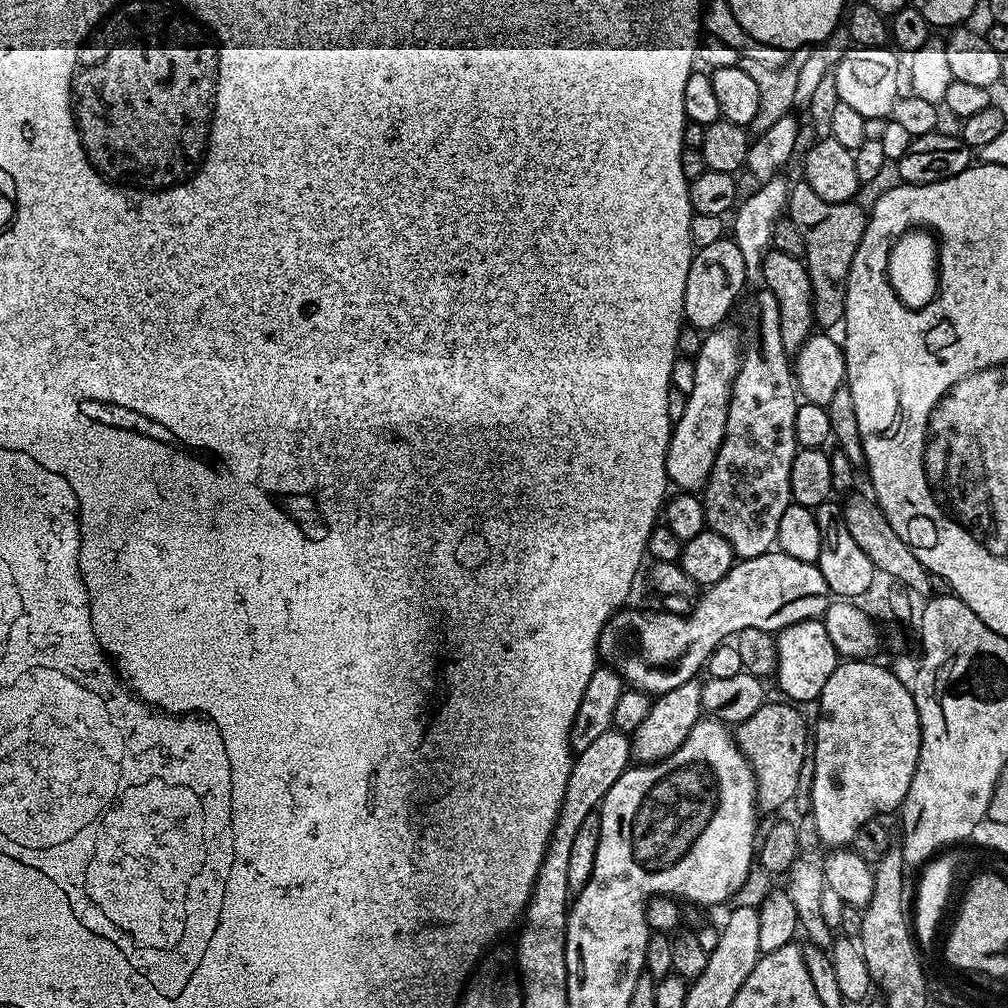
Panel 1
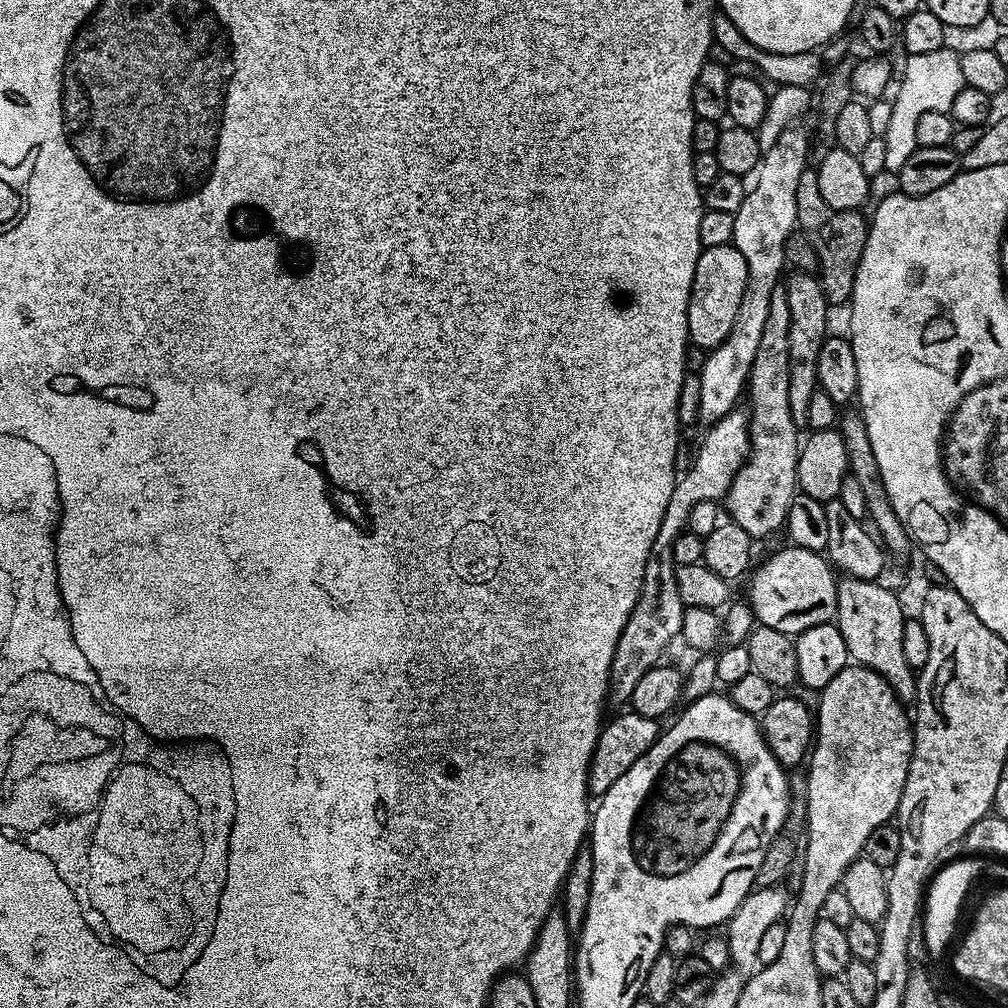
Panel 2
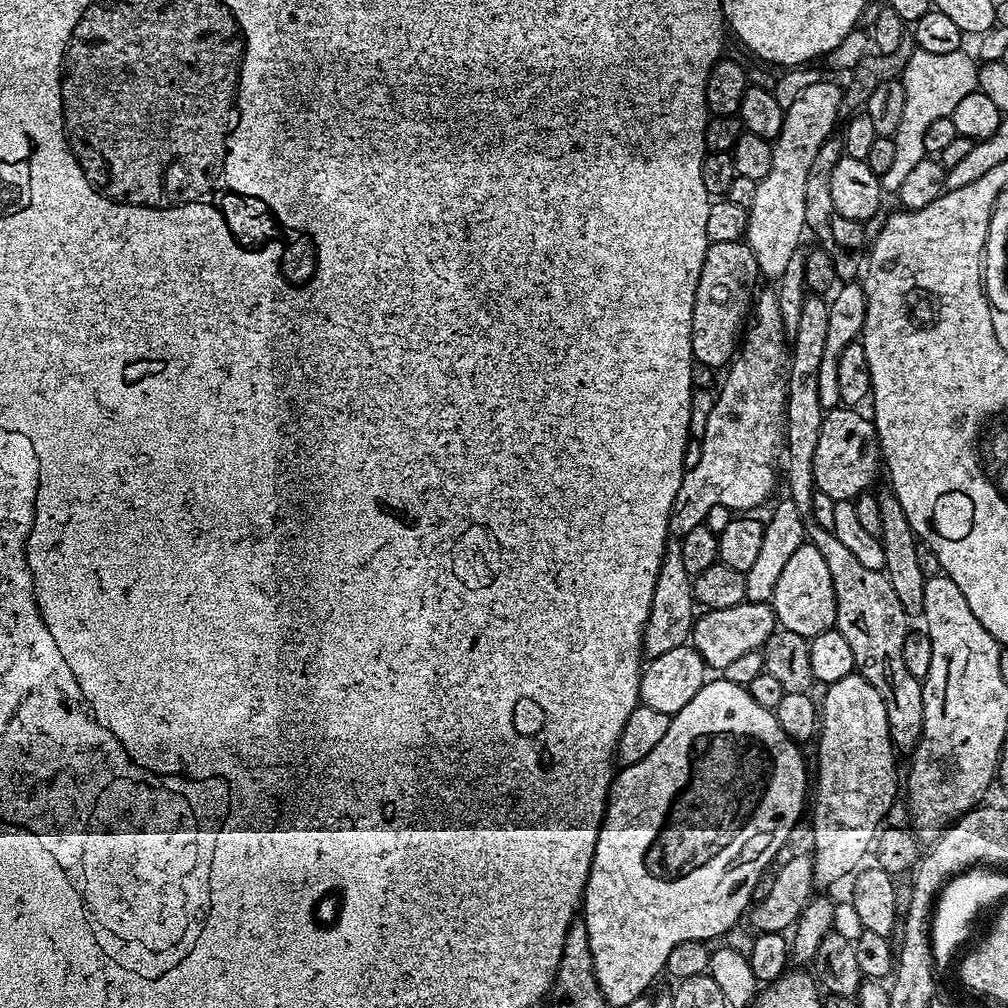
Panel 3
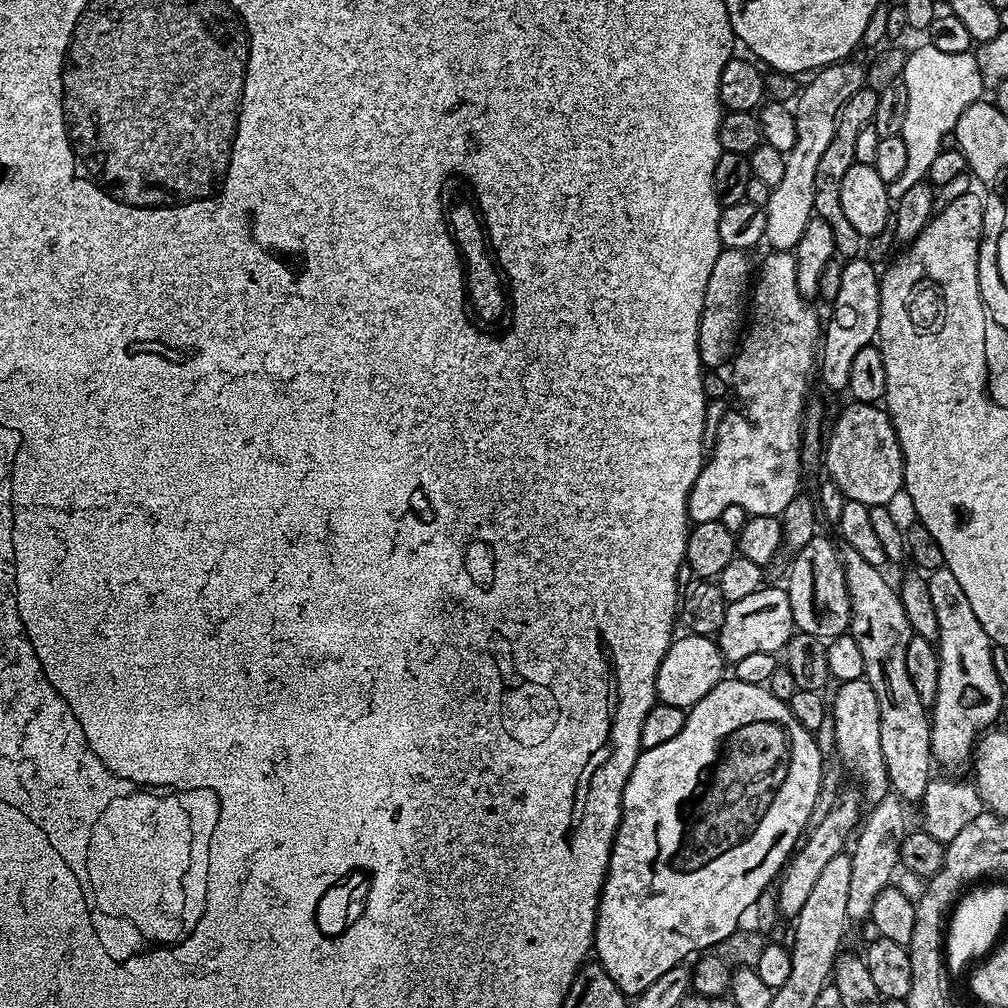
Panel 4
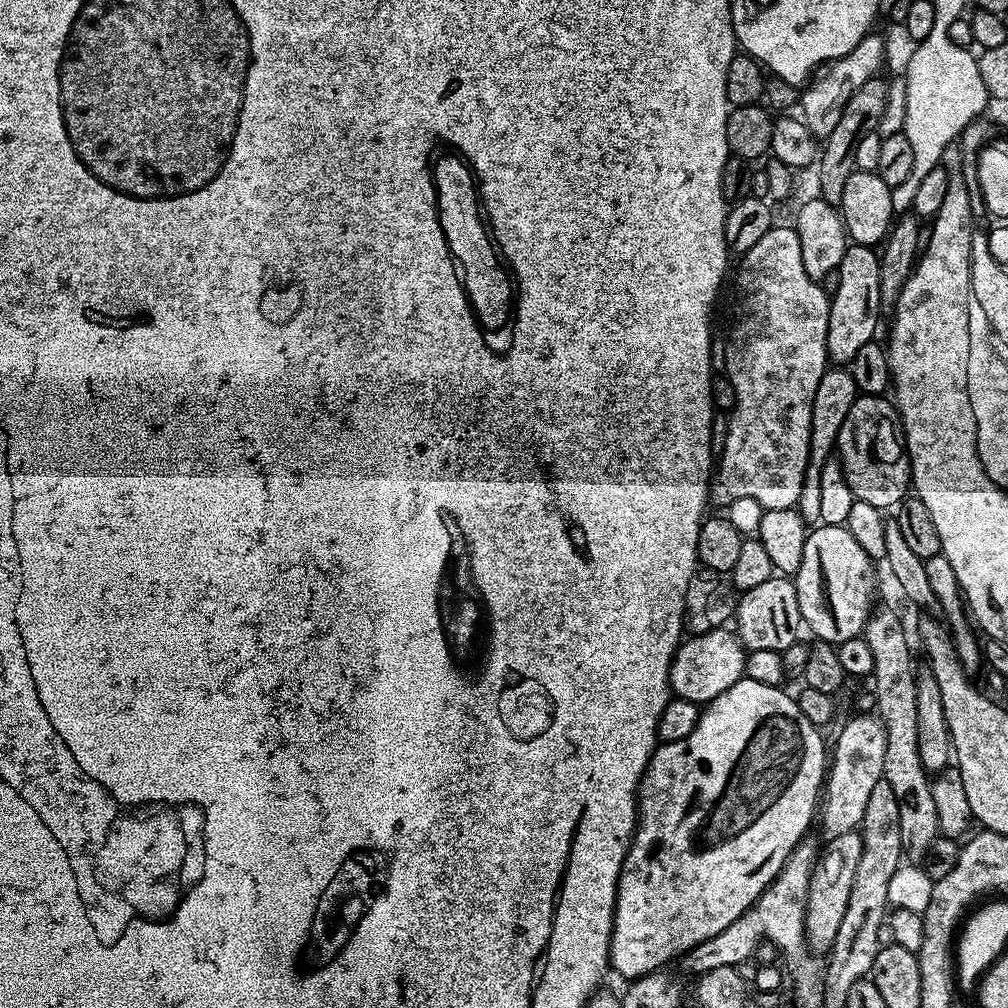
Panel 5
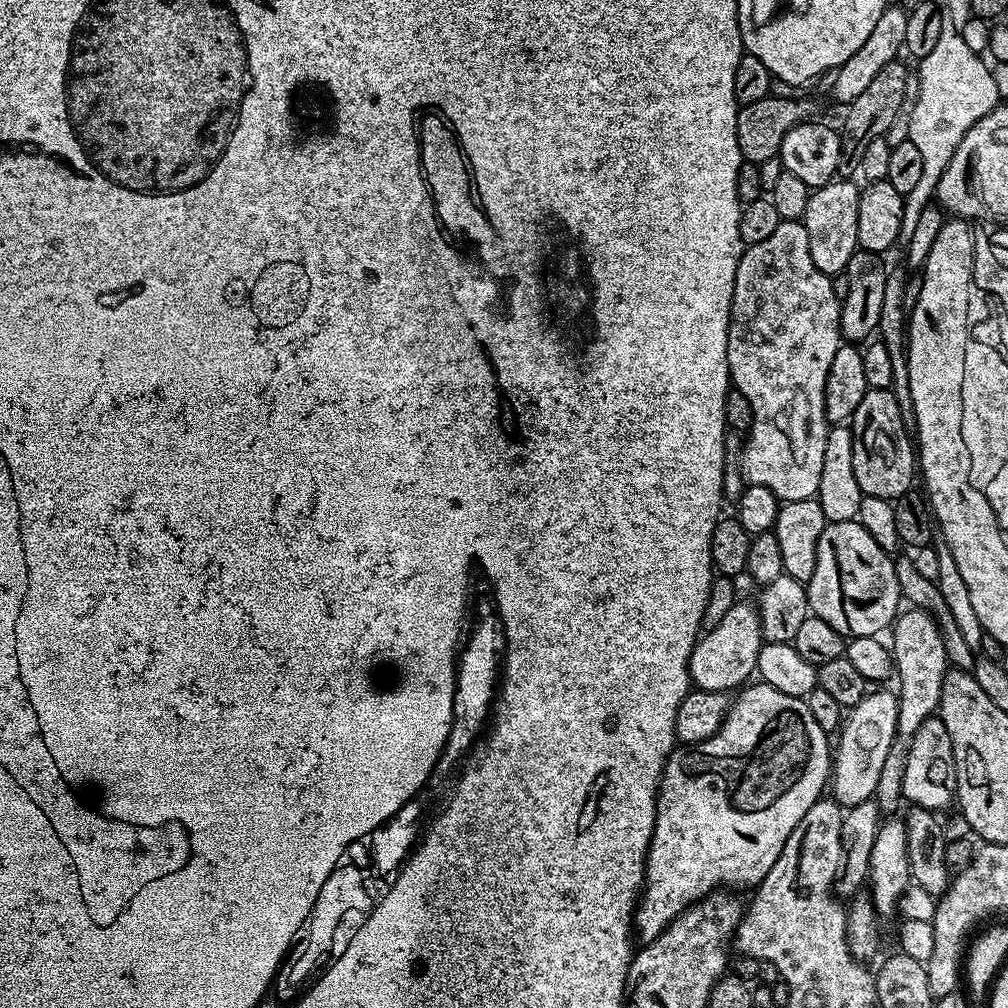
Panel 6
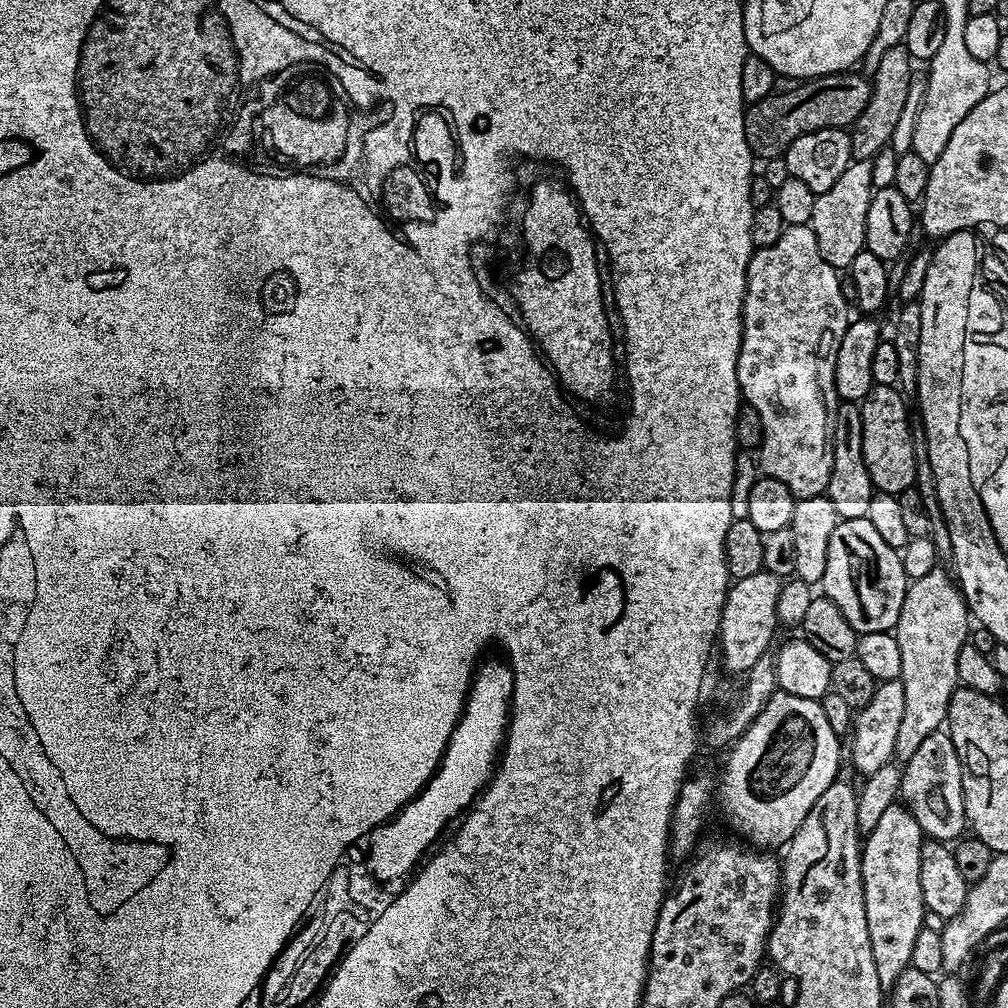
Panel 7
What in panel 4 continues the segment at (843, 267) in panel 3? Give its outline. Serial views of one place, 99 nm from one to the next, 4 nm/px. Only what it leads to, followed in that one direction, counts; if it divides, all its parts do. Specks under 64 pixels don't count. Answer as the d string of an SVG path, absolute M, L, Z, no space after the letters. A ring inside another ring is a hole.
M867 86L850 94L850 98L846 98L846 102L840 107L839 116L836 117L834 138L830 138L830 146L826 146L826 151L822 153L822 158L818 162L818 174L814 186L814 212L833 231L835 255L840 258L856 258L862 252L862 237L858 234L858 230L854 230L854 226L850 226L846 214L842 214L840 187L842 178L846 178L846 170L850 170L850 166L856 163L854 146L858 143L858 134L862 134L862 130L873 123L879 101L877 92Z

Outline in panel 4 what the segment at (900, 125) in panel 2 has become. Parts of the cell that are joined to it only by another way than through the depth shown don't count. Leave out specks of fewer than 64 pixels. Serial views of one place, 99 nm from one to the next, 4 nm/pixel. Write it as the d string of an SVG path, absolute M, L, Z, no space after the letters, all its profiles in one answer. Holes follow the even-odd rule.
M923 46L917 52L909 51L901 75L901 81L908 91L908 105L900 137L906 142L906 170L888 185L889 201L897 202L906 190L923 181L930 170L930 164L941 152L942 136L955 129L958 118L966 106L985 95L982 74L972 52L942 54L942 50Z

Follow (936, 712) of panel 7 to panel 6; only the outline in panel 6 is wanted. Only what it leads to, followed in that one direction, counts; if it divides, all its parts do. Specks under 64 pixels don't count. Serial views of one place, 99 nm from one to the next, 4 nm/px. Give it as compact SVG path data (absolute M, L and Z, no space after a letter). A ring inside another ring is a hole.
M912 606L907 610L897 615L890 629L894 676L897 681L900 679L900 688L898 687L896 737L890 746L890 754L886 754L886 762L882 766L882 775L878 777L874 797L876 803L880 805L881 813L884 814L899 813L896 811L904 800L904 771L906 758L910 754L910 742L914 734L918 734L918 726L922 726L922 722L926 722L926 718L939 709L942 678L950 667L935 617L921 608Z

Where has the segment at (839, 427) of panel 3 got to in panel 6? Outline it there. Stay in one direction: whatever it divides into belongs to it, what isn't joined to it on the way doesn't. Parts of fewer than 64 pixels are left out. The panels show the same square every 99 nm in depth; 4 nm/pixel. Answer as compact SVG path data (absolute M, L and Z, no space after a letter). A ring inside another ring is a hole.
M871 388L862 398L862 402L849 421L850 431L853 436L853 458L854 476L860 486L863 495L882 498L883 500L895 501L902 494L911 491L913 480L916 480L918 464L916 461L916 450L912 436L908 434L902 423L898 402L889 388Z

